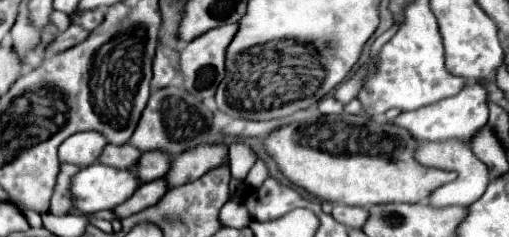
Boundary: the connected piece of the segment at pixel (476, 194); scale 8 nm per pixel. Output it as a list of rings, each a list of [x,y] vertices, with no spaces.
[[[421,142],[417,146],[417,150],[413,152],[413,158],[417,162],[421,162],[421,166],[427,168],[439,168],[439,170],[451,170],[457,172],[457,178],[453,182],[447,182],[443,186],[439,186],[437,190],[433,190],[427,198],[429,206],[433,208],[447,208],[447,206],[469,206],[473,204],[477,198],[481,198],[481,194],[487,190],[489,186],[489,172],[487,166],[473,154],[471,146],[459,146],[459,142]]]

